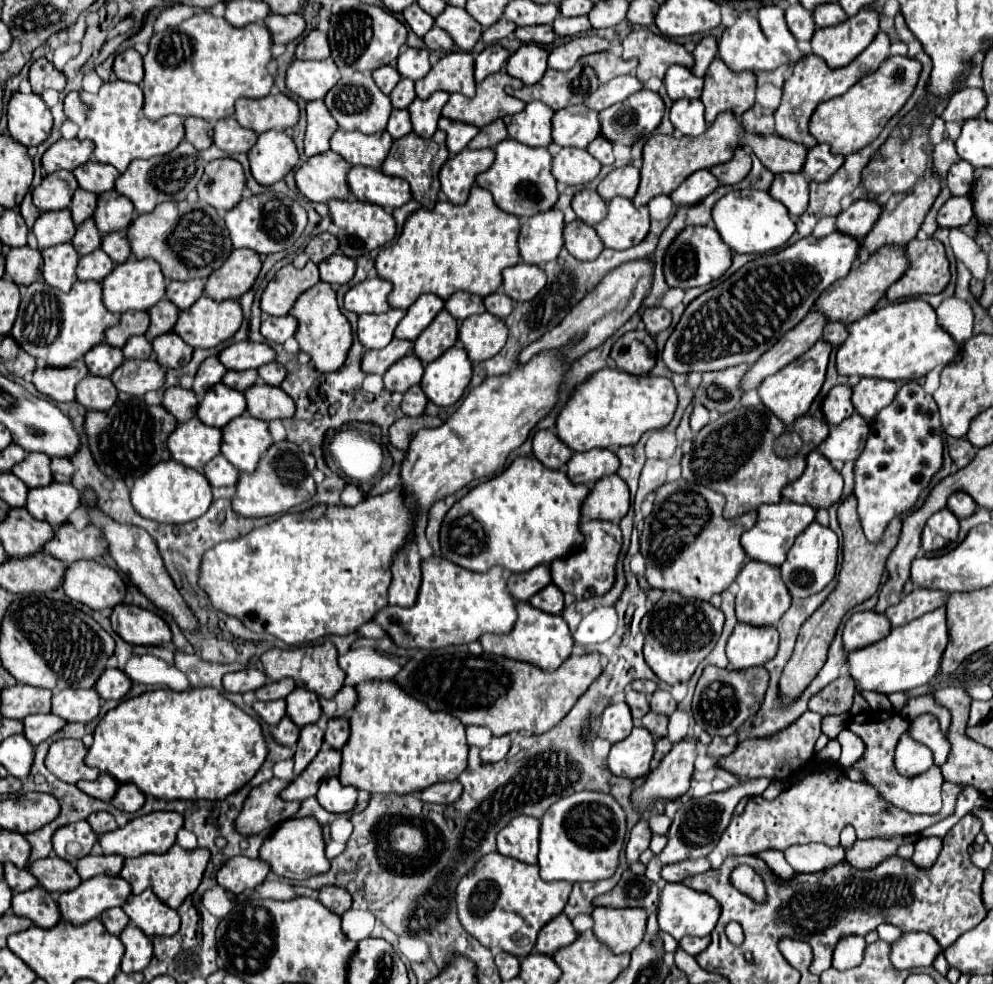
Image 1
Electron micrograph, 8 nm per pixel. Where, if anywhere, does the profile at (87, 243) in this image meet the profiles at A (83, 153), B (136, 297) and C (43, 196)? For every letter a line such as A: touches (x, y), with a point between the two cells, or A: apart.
A: apart
B: apart
C: apart

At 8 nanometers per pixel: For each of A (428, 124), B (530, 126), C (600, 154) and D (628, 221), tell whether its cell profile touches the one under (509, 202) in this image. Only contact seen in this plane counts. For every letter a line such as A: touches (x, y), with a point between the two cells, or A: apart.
A: apart
B: touches (524, 143)
C: apart
D: apart

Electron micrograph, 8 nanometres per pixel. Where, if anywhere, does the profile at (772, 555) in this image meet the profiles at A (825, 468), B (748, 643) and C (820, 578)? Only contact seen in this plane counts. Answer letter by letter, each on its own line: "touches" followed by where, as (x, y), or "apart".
A: touches (800, 503)
B: apart
C: touches (795, 540)

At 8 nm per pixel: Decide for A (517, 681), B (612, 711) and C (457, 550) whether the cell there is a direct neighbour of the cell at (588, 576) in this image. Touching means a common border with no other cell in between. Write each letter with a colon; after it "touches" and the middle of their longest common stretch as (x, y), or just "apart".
A: apart
B: apart
C: touches (578, 549)

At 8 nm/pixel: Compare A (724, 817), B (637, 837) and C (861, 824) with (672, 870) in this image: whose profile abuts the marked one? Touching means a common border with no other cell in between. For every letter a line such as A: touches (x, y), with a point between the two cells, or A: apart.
A: touches (684, 859)
B: apart
C: touches (708, 862)

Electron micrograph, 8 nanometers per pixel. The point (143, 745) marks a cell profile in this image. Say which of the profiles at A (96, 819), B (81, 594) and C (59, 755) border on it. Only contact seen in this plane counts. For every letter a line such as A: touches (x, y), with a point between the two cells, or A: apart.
A: apart
B: apart
C: touches (90, 765)

